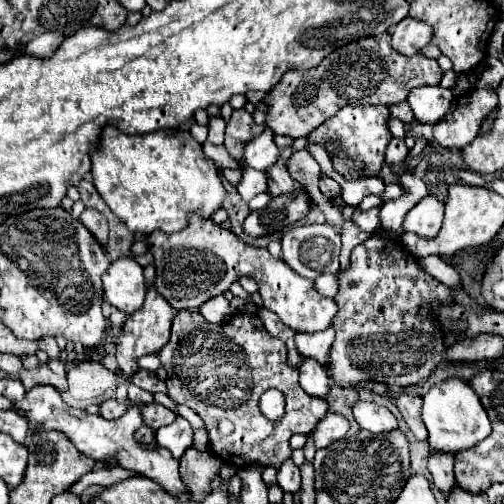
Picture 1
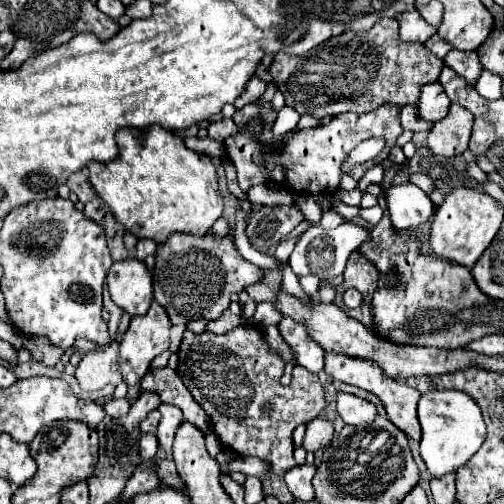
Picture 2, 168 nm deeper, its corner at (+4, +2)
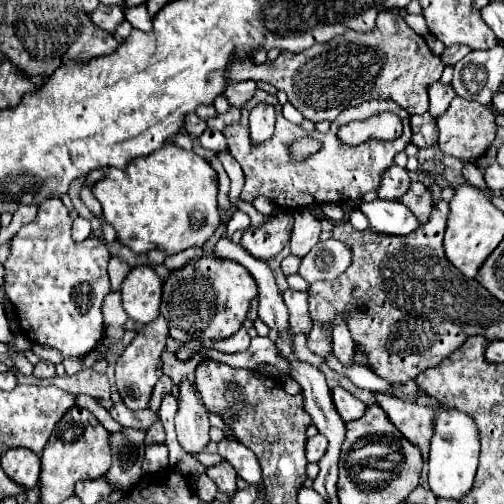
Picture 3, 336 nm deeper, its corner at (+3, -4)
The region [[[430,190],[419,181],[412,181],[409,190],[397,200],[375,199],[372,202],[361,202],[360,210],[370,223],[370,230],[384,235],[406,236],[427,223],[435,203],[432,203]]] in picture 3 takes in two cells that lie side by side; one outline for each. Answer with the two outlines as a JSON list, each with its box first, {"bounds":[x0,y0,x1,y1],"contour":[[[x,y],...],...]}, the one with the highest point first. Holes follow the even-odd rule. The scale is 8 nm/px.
[{"bounds":[400,181,435,225],"contour":[[[412,181],[409,190],[401,196],[400,202],[409,207],[419,217],[420,225],[427,223],[435,203],[430,190],[419,181]]]},{"bounds":[359,199,420,236],"contour":[[[400,199],[361,202],[359,209],[368,218],[370,230],[378,234],[406,236],[420,226],[419,217]]]}]

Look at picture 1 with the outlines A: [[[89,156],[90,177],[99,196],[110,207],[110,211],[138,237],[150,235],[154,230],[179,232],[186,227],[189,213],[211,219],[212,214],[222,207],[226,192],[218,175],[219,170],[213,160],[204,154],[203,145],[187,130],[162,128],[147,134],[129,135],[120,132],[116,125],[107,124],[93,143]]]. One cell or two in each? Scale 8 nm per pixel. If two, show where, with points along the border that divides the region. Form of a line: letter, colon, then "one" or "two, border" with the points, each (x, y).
A: one

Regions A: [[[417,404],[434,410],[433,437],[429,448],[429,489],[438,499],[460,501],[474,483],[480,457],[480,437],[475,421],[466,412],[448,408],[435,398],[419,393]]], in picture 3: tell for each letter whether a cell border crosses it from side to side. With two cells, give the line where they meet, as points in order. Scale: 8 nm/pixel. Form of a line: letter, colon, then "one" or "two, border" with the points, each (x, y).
A: one

